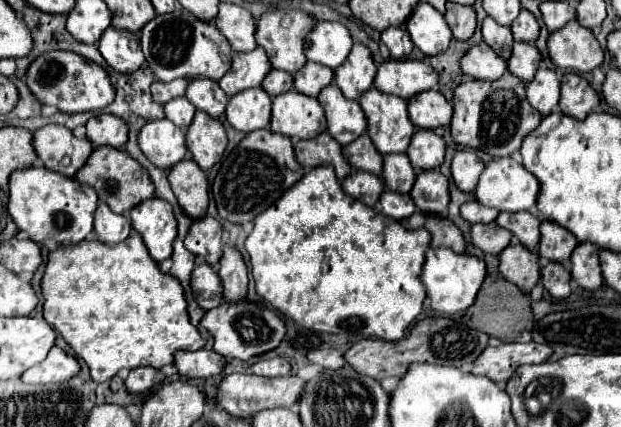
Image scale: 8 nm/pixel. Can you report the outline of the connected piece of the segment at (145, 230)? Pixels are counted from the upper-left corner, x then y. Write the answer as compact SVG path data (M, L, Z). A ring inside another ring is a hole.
M149 198L129 212L131 226L141 234L151 258L163 262L173 254L173 240L177 236L177 220L167 200Z

